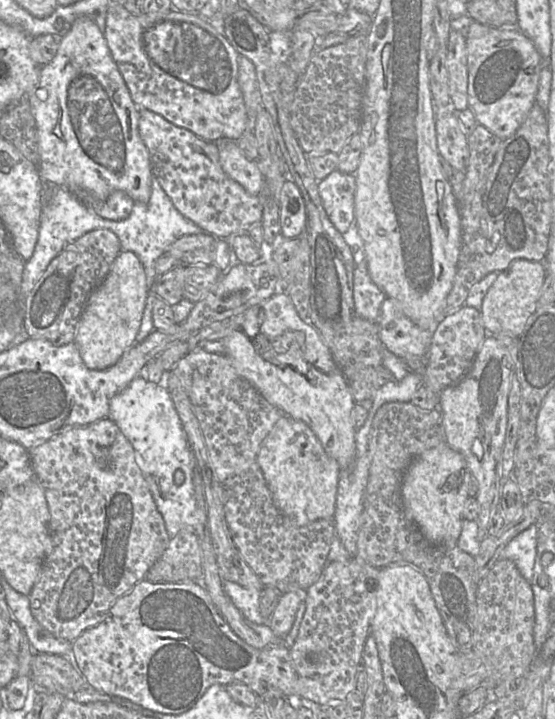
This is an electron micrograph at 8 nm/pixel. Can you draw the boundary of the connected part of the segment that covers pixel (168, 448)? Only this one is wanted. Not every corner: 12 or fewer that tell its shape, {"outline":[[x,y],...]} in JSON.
{"outline":[[137,375],[108,418],[169,540],[202,536],[196,459],[167,388]]}

